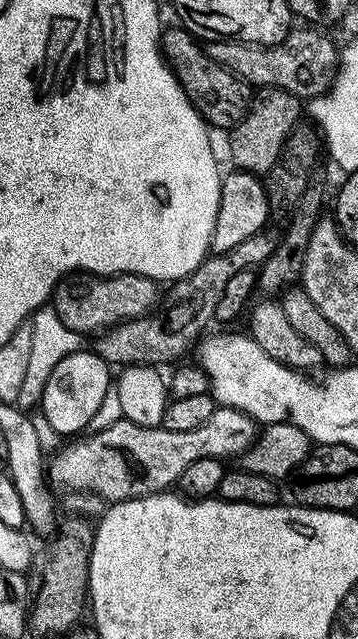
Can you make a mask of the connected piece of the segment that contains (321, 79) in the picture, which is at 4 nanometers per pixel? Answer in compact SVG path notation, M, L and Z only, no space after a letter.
M317 28L305 29L309 30L290 30L286 38L274 46L218 37L213 43L208 43L207 49L213 60L235 72L252 87L286 90L296 98L310 100L324 94L332 85L338 72L339 46L325 35L328 33Z

